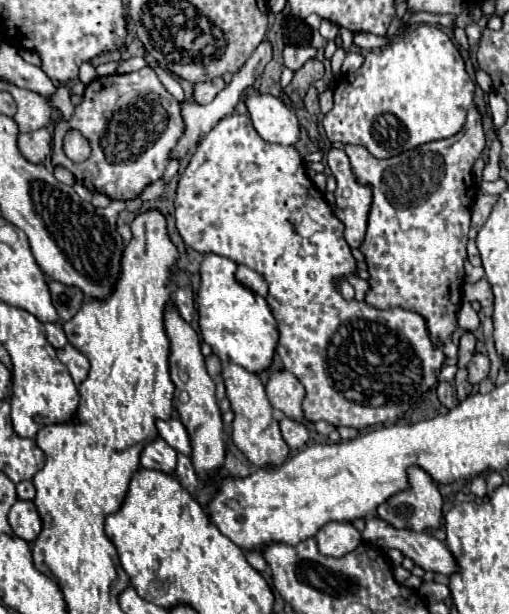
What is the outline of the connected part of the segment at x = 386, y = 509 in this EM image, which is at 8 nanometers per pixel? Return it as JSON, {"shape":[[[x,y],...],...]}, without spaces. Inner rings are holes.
{"shape":[[[417,467],[409,469],[409,483],[411,483],[409,491],[397,493],[377,507],[377,517],[383,519],[385,523],[391,523],[391,527],[411,529],[411,531],[419,531],[419,533],[431,533],[431,531],[439,529],[441,519],[443,519],[443,515],[441,515],[443,499],[441,499],[437,485],[431,481],[431,477],[423,469],[417,469]]]}

